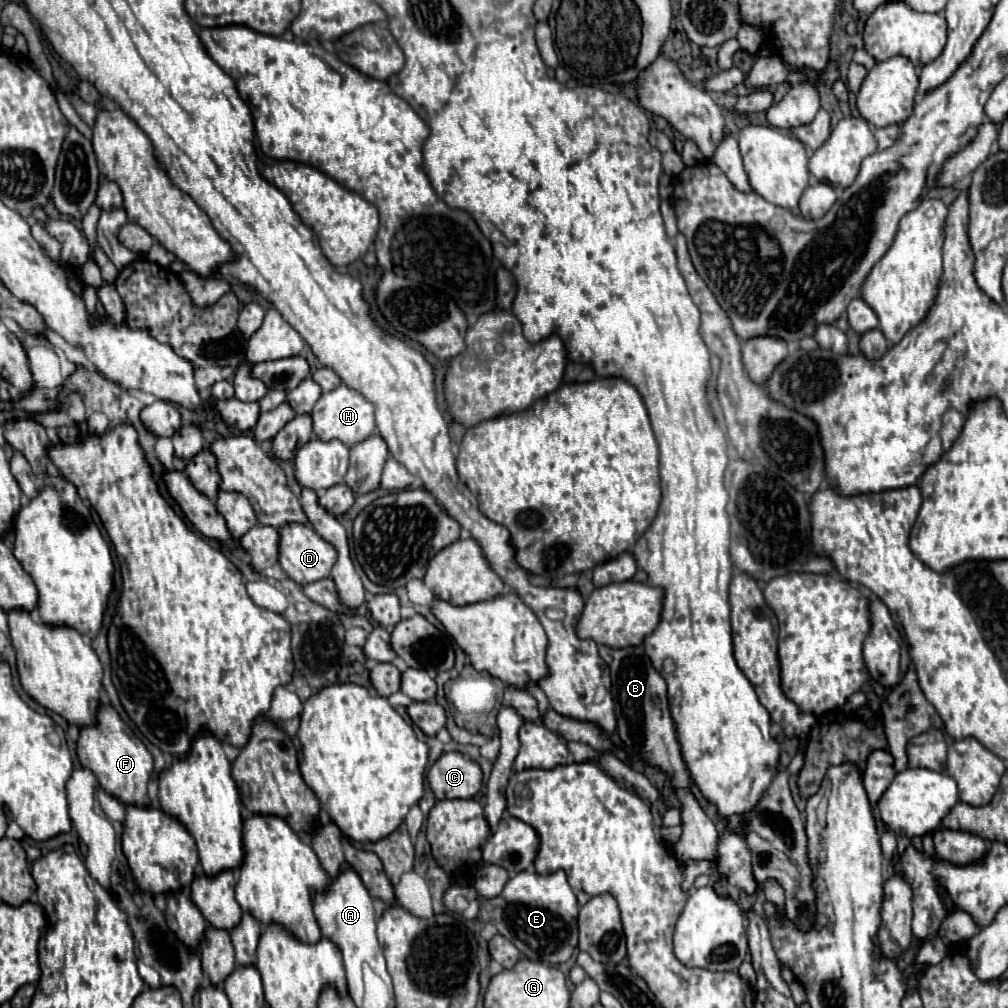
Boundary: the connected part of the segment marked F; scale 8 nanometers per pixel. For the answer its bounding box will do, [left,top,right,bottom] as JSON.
[77,707,153,807]

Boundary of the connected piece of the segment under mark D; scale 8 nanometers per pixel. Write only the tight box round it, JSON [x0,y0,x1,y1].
[279,523,337,585]

